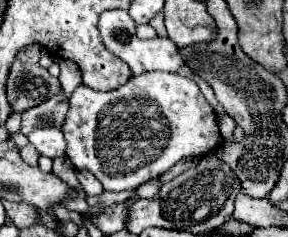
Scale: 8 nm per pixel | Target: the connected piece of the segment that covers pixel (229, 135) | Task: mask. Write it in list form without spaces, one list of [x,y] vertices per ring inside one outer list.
[[[221,115],[219,117],[219,127],[221,127],[221,135],[227,143],[233,141],[233,129],[235,129],[235,121],[229,115]]]

